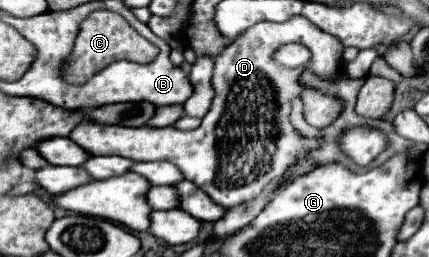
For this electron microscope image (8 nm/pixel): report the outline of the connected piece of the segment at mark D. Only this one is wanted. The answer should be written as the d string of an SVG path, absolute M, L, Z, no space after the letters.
M293 16L283 24L275 24L275 22L257 22L251 28L247 28L243 34L239 34L229 46L225 46L225 50L221 54L215 56L215 70L213 70L213 90L215 96L211 100L211 108L205 114L203 122L199 128L189 130L189 132L181 132L173 126L165 126L165 128L149 128L149 126L141 126L141 128L125 128L125 126L101 126L101 124L89 124L89 118L85 118L71 134L69 138L79 144L85 152L89 152L91 156L123 156L135 162L151 162L151 160L169 160L171 164L175 164L185 180L191 180L193 184L197 184L199 188L203 188L203 192L219 206L223 208L233 208L237 204L249 202L253 198L259 196L259 192L273 180L277 180L297 158L299 152L309 152L313 148L319 148L321 142L319 140L307 140L301 138L301 134L297 134L297 130L291 128L289 122L289 110L291 110L291 98L295 96L293 84L295 84L295 76L299 76L303 72L303 68L281 68L277 64L273 64L273 52L281 46L281 44L289 44L289 42L301 42L303 46L307 46L311 50L311 62L309 68L327 78L327 76L335 76L341 70L341 54L343 54L343 46L339 44L339 40L327 32L321 32L317 26L309 24L309 20L305 16Z

